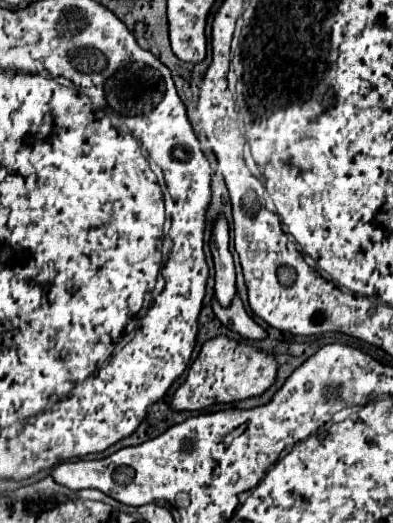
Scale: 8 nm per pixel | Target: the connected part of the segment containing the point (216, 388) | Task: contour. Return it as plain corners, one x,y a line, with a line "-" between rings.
218,335
202,343
196,361
190,365
186,381
174,391
170,409
174,411
200,411
216,403
236,403
242,399
258,397
276,381
278,363
272,353
256,349
254,345

